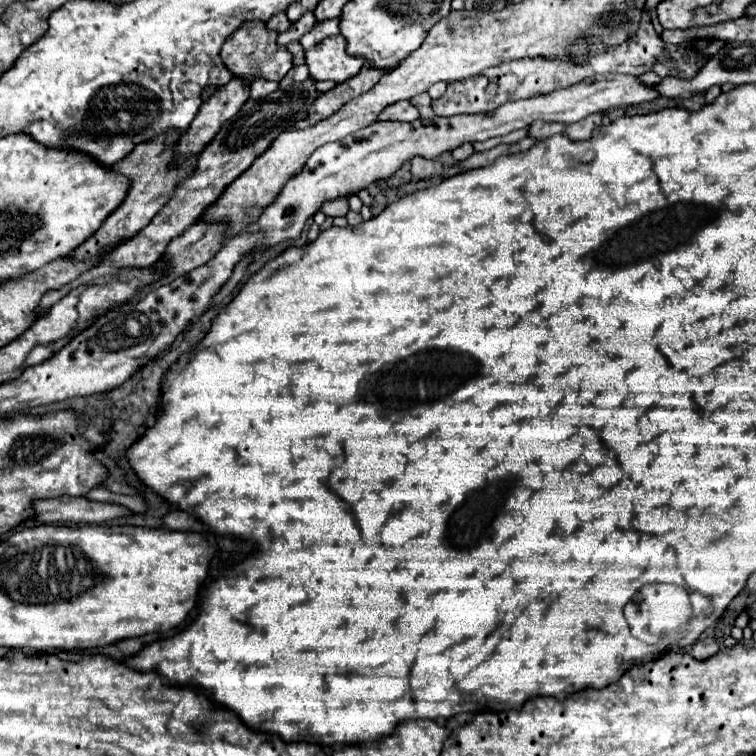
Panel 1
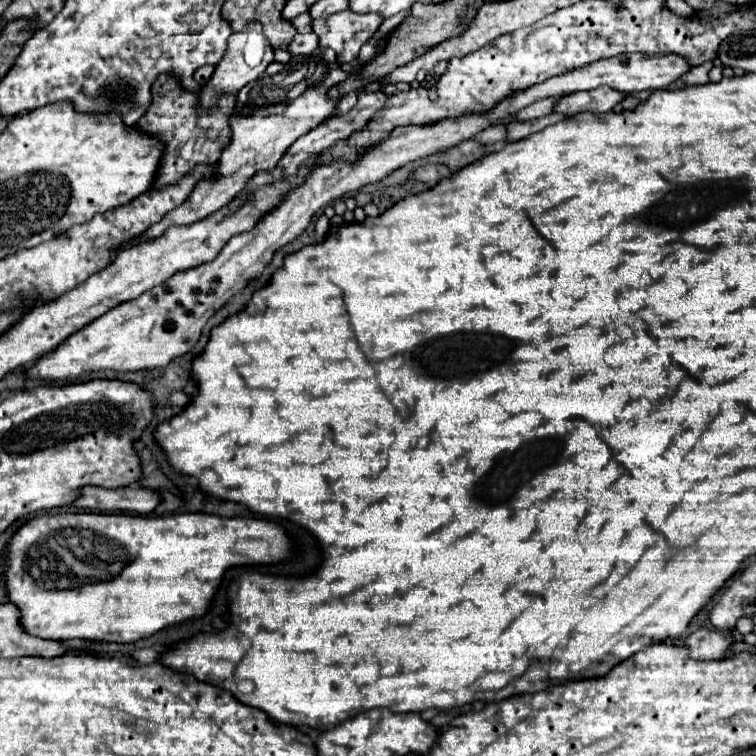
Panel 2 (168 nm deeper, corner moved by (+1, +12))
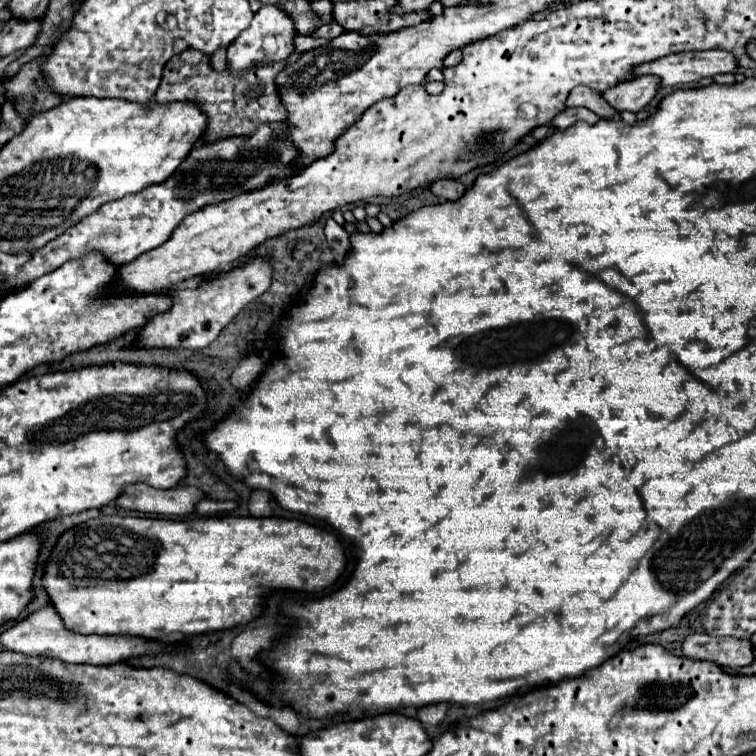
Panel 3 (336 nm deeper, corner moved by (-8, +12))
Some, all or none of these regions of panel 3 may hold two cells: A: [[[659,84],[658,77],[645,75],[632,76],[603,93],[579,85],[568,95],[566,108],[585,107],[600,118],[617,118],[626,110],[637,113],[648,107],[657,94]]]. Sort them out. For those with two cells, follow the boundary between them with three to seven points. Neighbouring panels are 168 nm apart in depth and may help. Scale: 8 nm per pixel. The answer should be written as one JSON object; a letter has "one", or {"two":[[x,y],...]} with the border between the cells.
{"A":{"two":[[601,93],[600,95],[618,113]]}}

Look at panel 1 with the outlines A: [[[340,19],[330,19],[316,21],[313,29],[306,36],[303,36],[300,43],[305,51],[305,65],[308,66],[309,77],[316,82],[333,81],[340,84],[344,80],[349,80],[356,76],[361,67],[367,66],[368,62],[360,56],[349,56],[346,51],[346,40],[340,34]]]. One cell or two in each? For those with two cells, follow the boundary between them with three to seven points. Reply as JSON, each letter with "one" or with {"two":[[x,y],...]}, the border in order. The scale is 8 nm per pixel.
{"A":{"two":[[339,34],[330,35],[321,43],[317,43],[305,51]]}}

